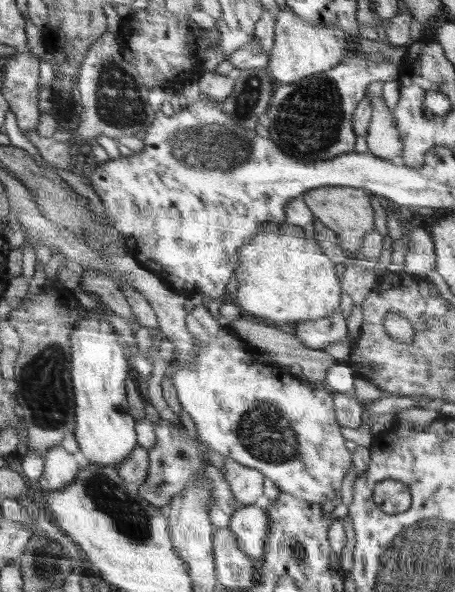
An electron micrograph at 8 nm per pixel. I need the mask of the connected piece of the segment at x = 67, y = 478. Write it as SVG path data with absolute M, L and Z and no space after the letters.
M58 445L50 447L43 457L43 471L38 479L42 490L55 491L73 483L73 478L81 467L73 454Z

